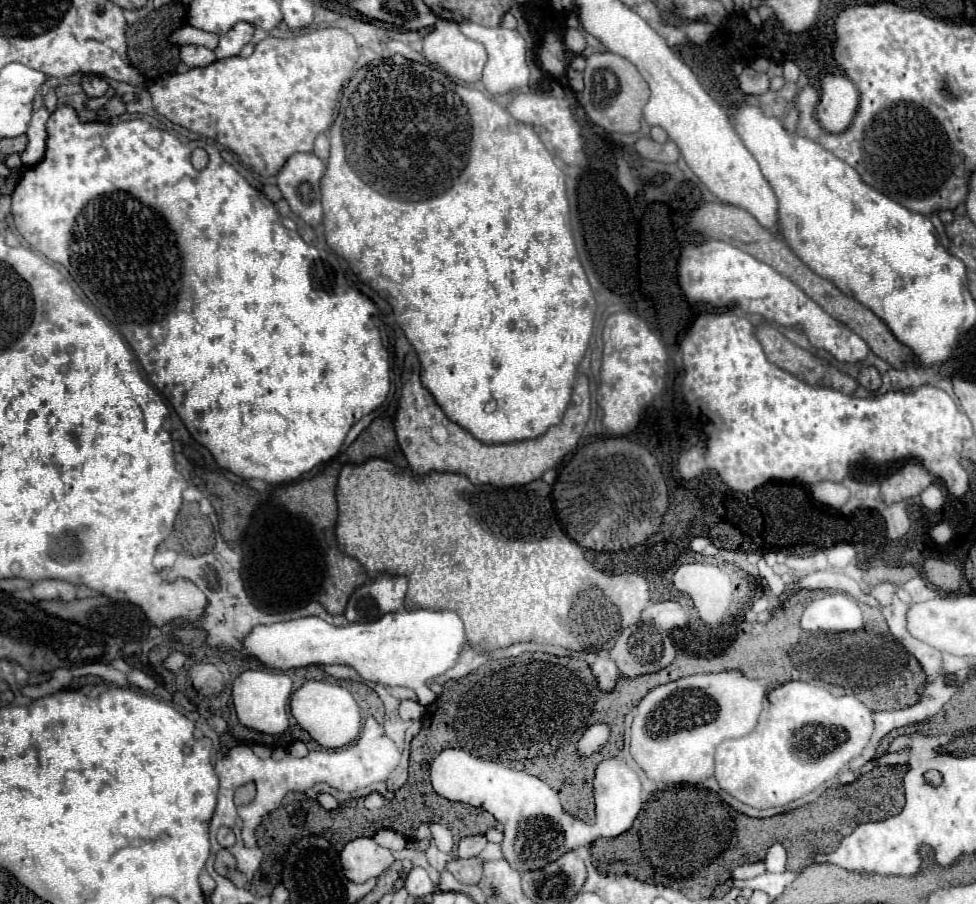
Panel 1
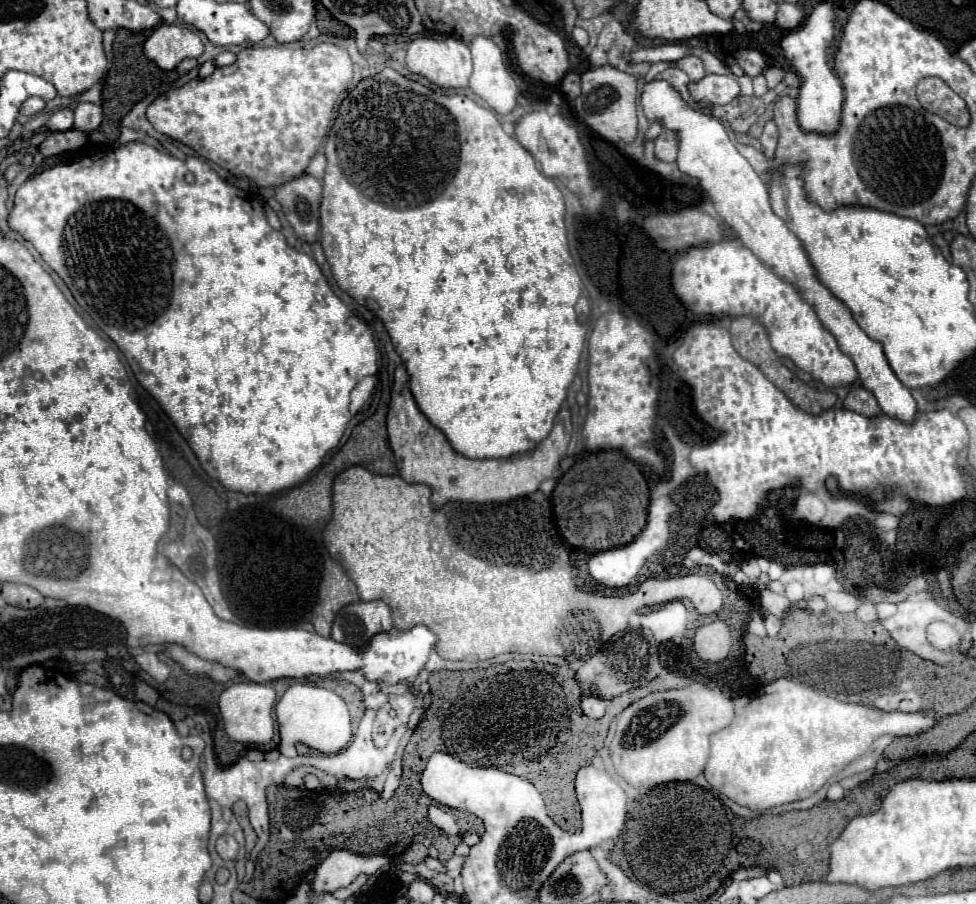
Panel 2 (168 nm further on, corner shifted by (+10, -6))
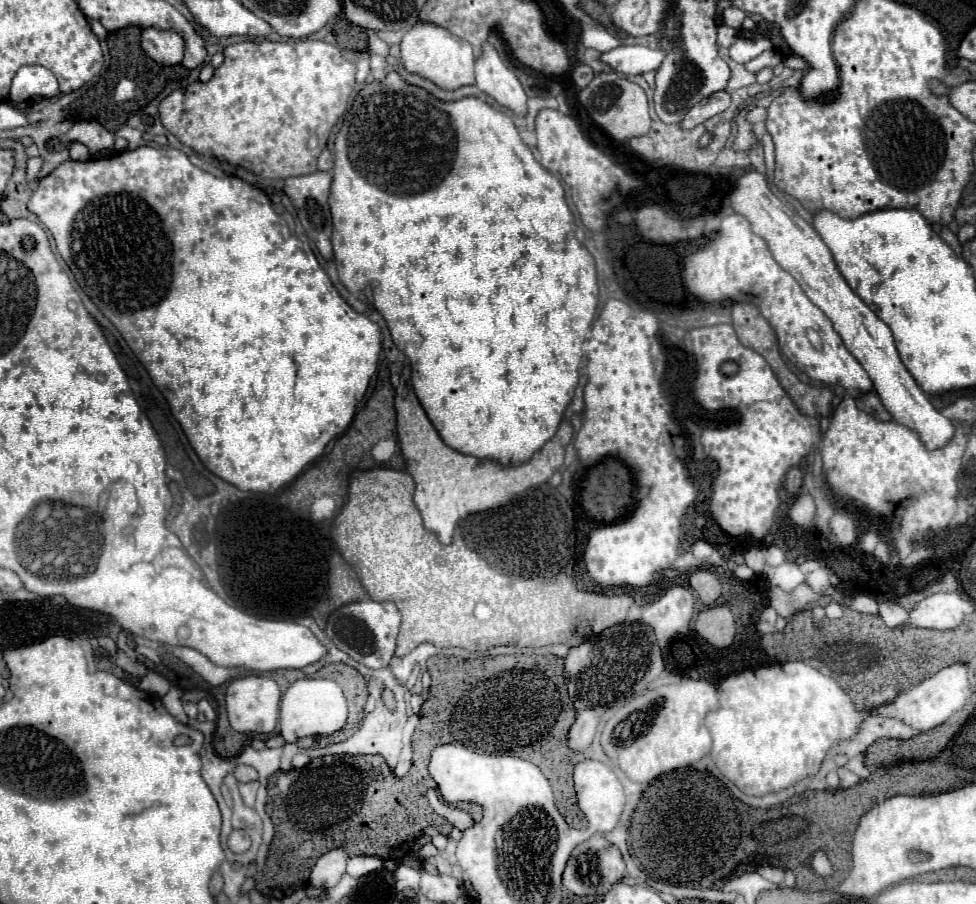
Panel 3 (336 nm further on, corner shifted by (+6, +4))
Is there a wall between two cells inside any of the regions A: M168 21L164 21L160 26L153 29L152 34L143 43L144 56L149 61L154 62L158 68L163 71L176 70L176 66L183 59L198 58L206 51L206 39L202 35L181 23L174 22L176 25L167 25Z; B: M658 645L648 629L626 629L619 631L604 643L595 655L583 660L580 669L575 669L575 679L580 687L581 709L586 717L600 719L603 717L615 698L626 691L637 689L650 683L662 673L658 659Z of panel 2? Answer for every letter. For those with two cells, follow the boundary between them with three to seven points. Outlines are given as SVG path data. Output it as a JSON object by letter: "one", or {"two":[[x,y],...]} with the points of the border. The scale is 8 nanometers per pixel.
{"A":"one","B":{"two":[[581,698],[594,694],[610,701]]}}

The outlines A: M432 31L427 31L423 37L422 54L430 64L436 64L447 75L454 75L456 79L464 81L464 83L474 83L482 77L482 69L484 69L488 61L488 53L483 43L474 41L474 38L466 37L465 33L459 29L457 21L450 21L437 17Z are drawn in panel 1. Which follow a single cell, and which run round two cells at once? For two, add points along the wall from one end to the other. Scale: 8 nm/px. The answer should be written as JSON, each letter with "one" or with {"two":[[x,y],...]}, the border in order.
{"A":"one"}

